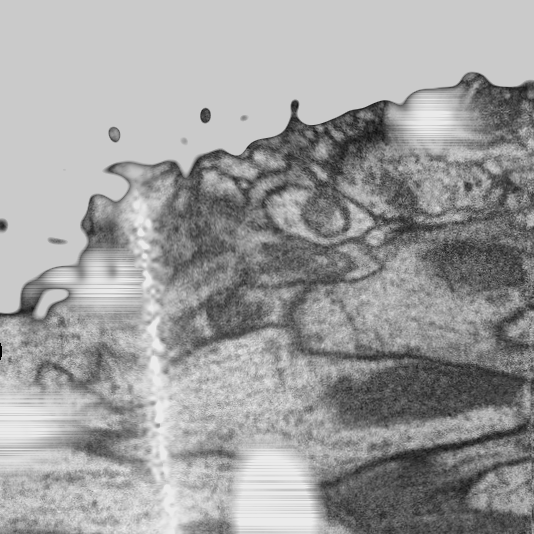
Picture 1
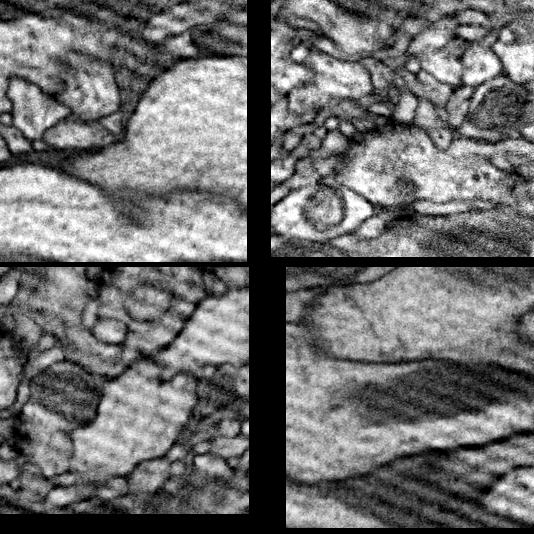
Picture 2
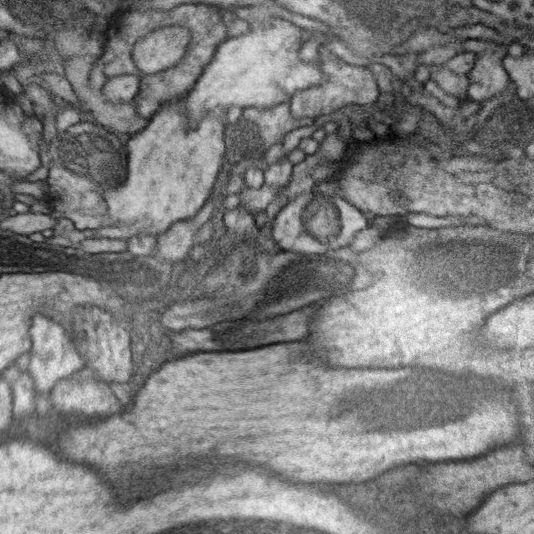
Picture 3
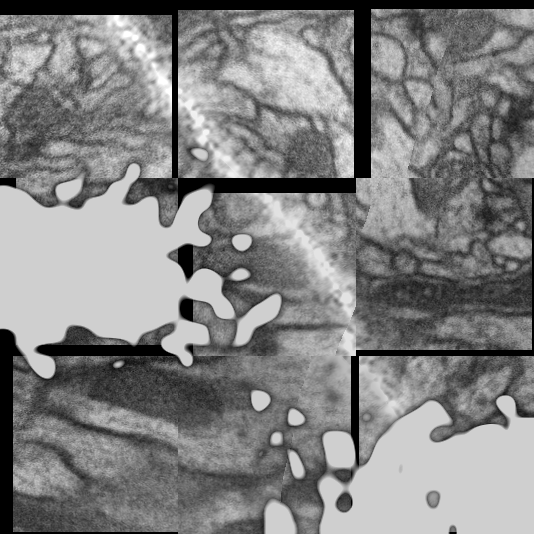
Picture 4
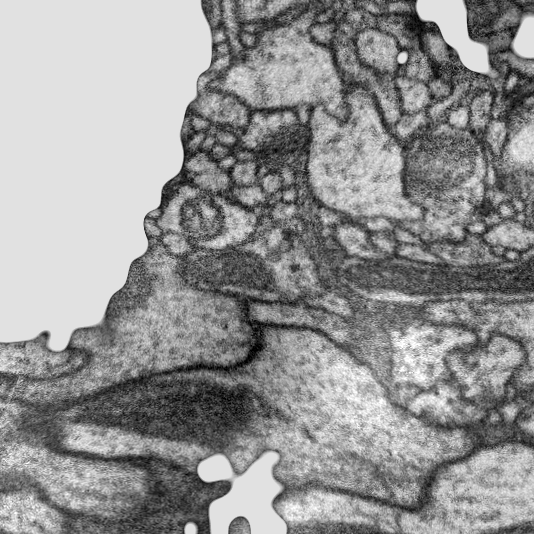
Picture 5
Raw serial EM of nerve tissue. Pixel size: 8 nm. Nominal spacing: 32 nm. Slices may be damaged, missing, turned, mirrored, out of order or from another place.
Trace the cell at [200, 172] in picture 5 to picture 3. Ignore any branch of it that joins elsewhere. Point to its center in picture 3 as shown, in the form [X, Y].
[302, 179]

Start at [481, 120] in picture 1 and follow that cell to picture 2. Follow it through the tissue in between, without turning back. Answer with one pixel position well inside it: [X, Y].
[497, 106]

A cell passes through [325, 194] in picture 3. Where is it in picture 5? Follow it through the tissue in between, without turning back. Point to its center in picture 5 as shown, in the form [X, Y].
[210, 223]

